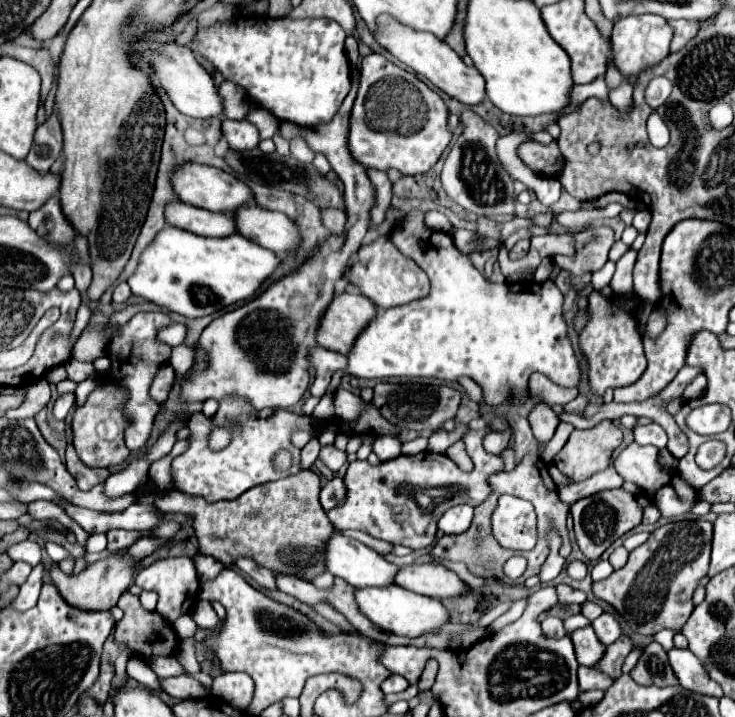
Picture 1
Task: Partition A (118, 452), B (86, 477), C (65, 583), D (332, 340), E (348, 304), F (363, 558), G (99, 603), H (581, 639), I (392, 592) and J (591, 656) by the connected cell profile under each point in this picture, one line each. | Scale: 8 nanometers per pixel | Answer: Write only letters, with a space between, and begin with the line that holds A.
A
B
C G
D E
F
H J
I

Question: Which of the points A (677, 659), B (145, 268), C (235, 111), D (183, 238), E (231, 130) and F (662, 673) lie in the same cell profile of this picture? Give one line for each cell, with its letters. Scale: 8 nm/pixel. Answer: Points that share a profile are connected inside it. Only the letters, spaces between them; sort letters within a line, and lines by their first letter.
A
B D
C
E
F

